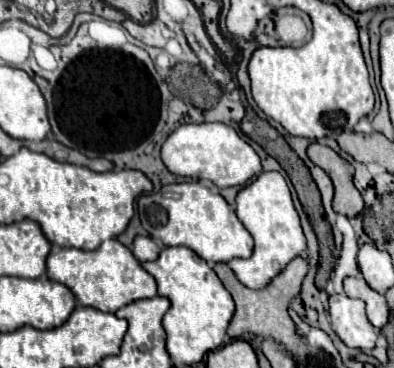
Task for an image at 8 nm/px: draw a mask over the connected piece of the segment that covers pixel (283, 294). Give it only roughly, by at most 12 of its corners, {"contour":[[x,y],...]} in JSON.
{"contour":[[298,256],[268,286],[244,286],[226,264],[214,272],[232,294],[230,336],[254,332],[292,352],[288,318],[308,262]]}

